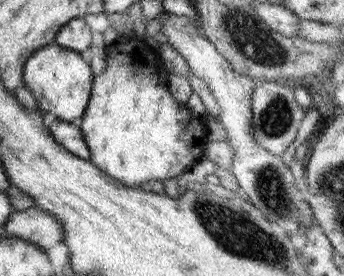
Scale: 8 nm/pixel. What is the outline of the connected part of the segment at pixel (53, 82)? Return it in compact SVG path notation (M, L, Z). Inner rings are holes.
M55 42L38 49L24 63L23 81L38 103L38 110L42 114L54 114L58 120L72 123L83 116L90 93L94 75L90 61L86 54L73 51L57 45Z

